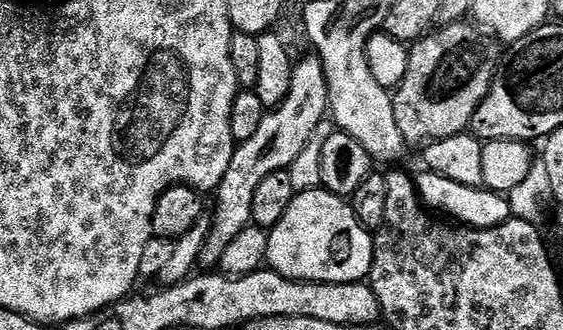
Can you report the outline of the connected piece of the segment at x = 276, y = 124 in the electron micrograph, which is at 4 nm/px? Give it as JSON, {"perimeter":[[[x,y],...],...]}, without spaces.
{"perimeter":[[[308,54],[303,61],[299,60],[294,65],[288,96],[274,110],[264,115],[253,138],[242,141],[236,147],[229,162],[229,170],[224,174],[214,197],[215,212],[210,213],[211,229],[201,250],[198,261],[200,265],[218,265],[221,254],[225,254],[225,250],[233,243],[233,238],[252,227],[253,198],[257,194],[257,186],[261,186],[261,182],[265,182],[269,174],[286,172],[293,162],[297,162],[297,154],[305,150],[309,138],[313,138],[313,130],[317,130],[328,112],[327,79],[323,64],[318,56]]]}

